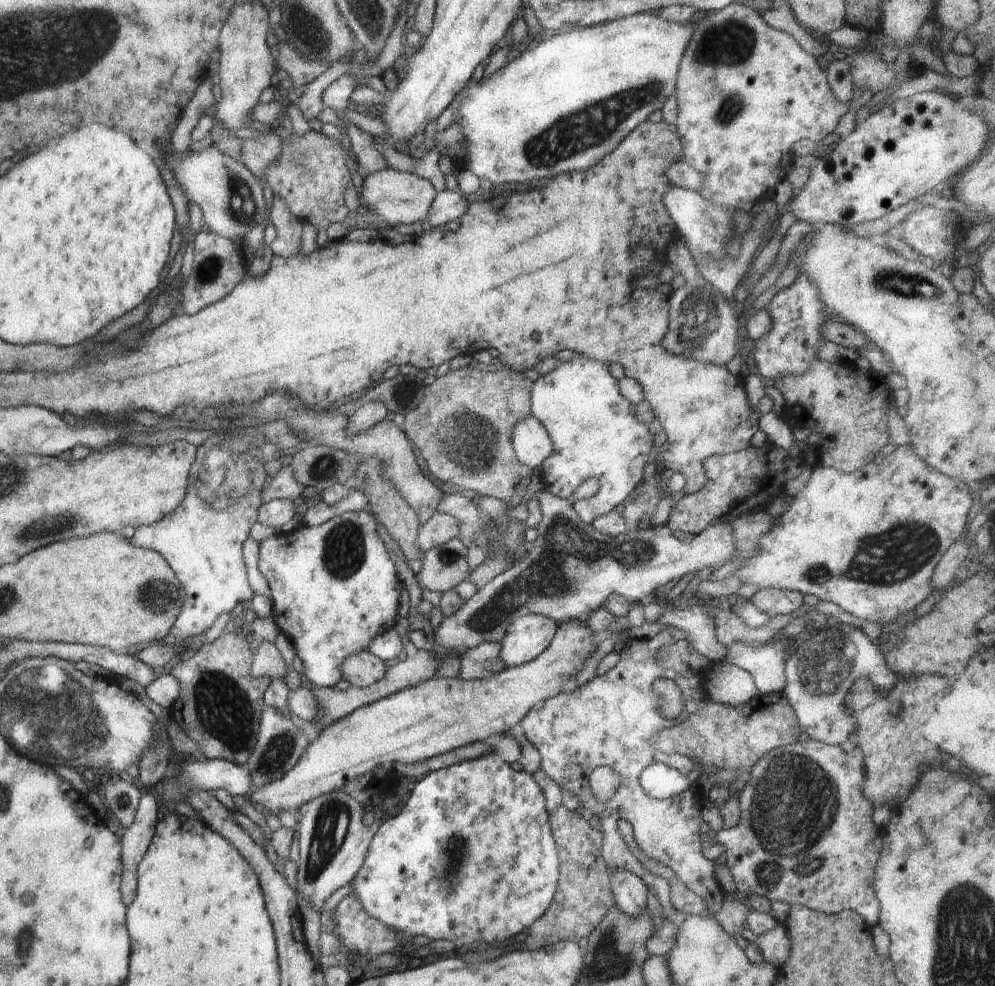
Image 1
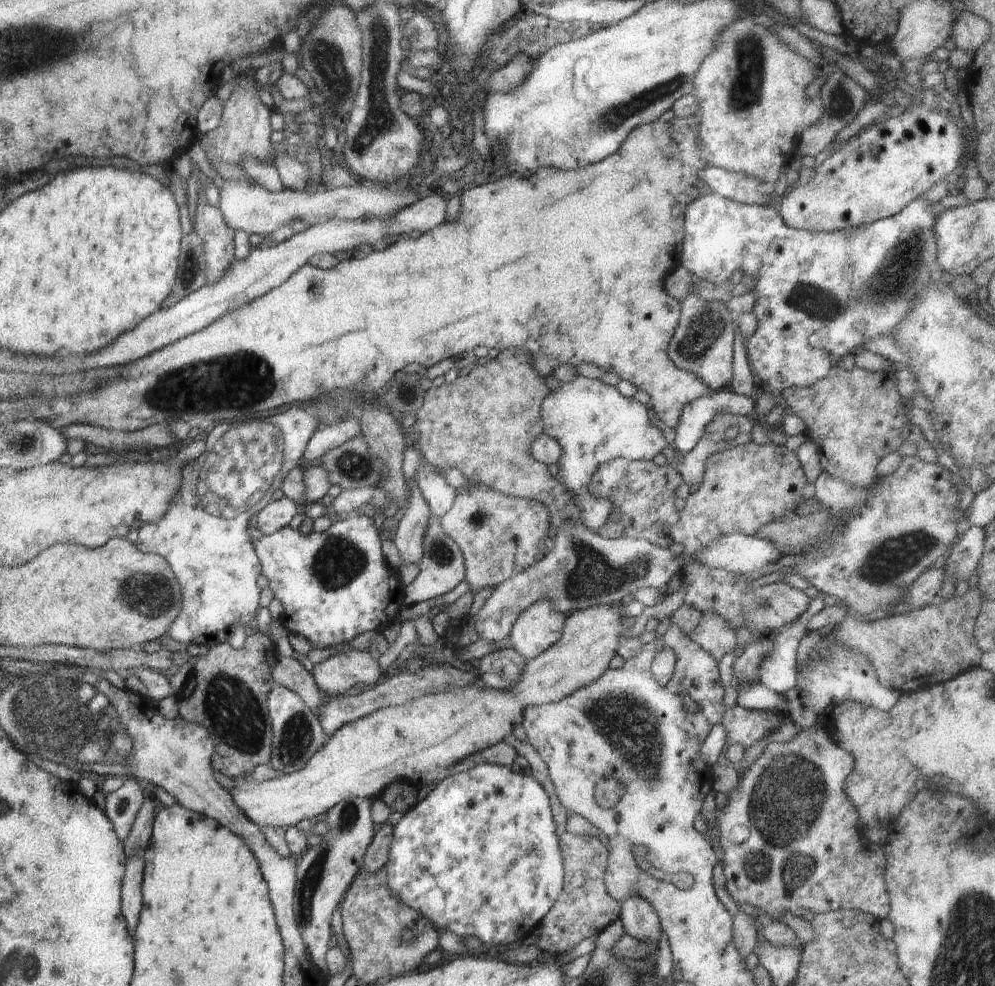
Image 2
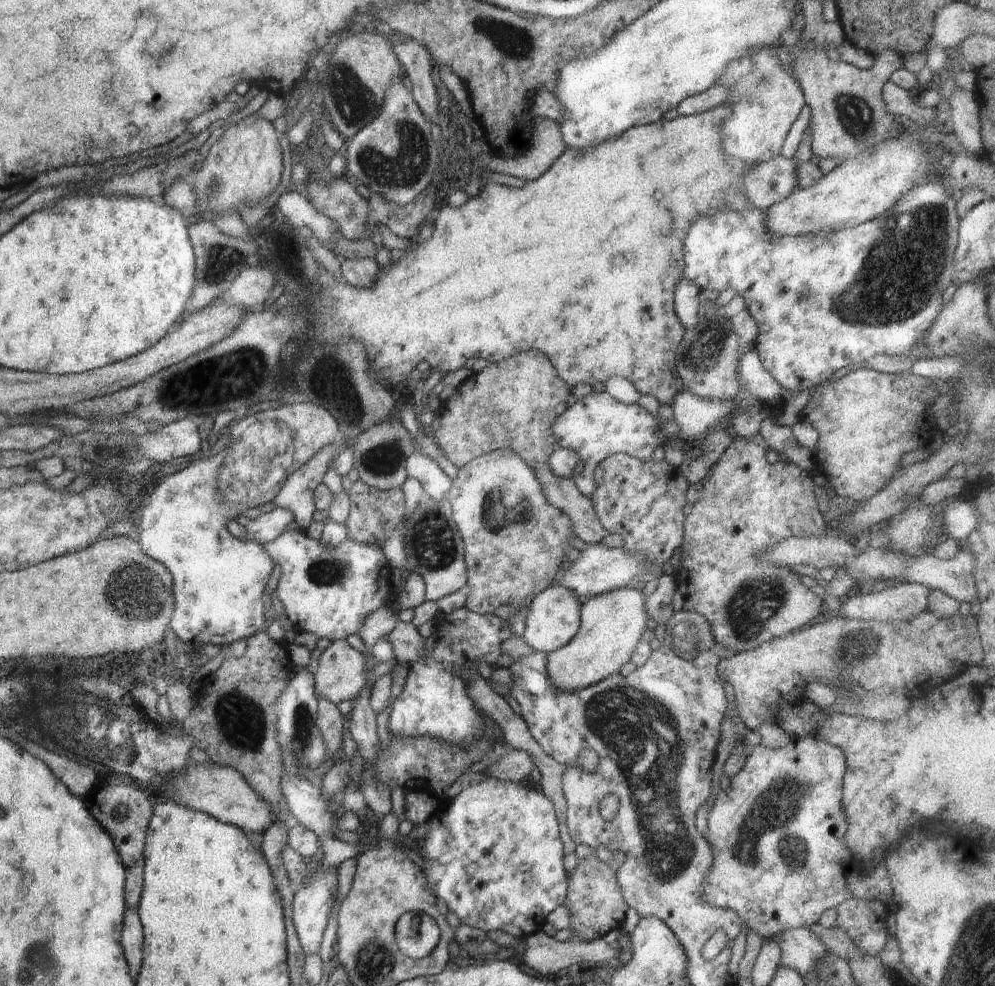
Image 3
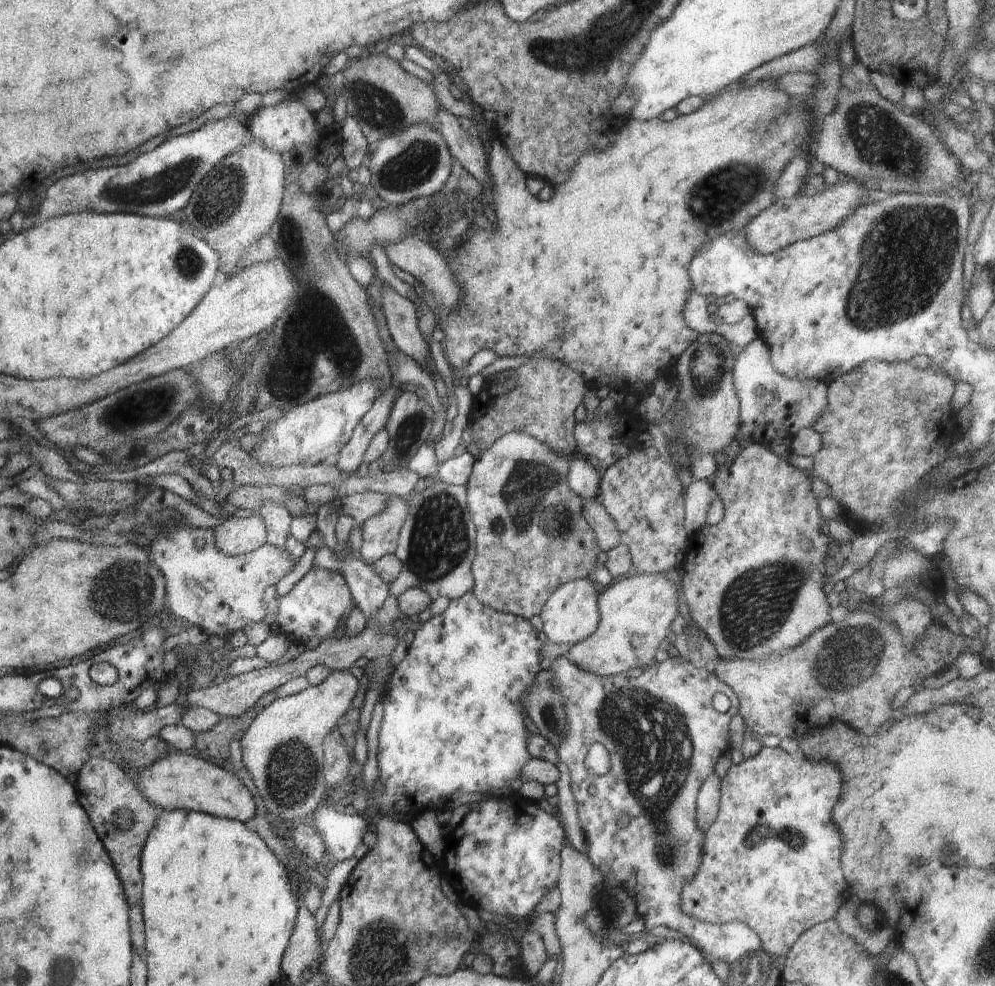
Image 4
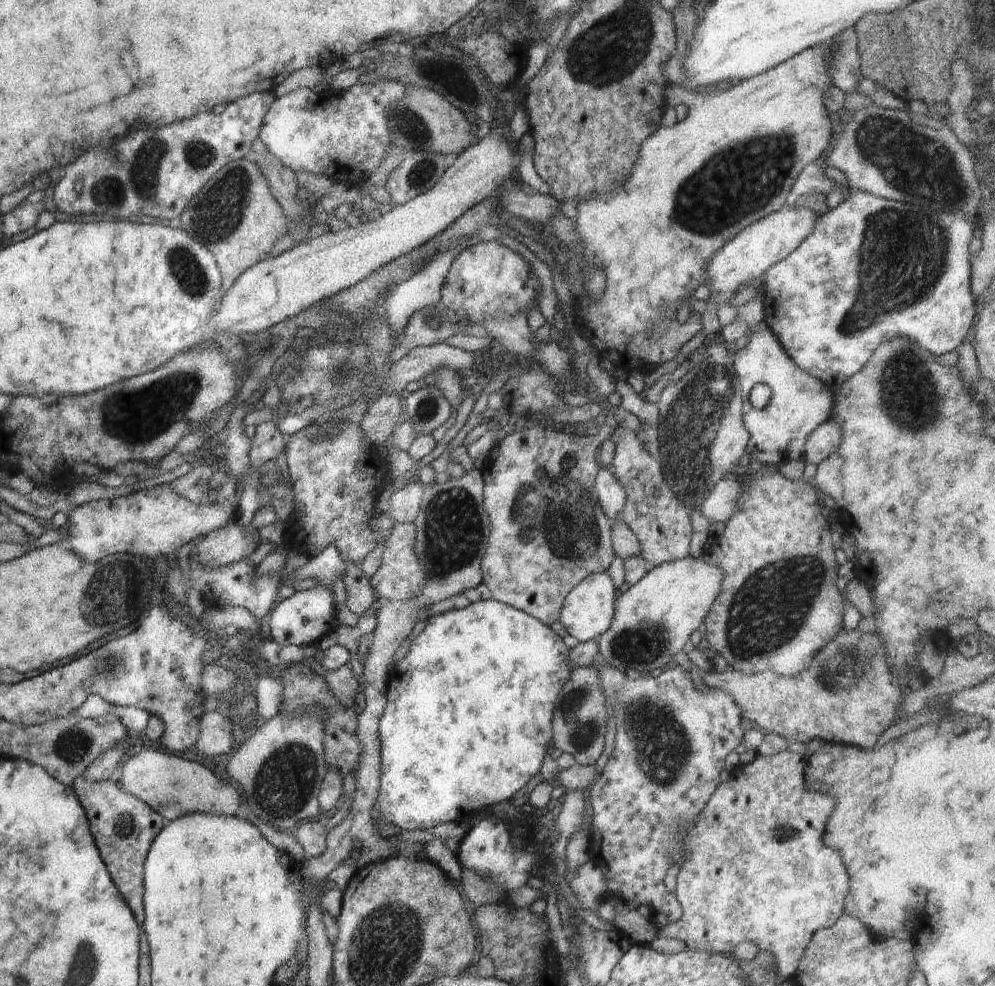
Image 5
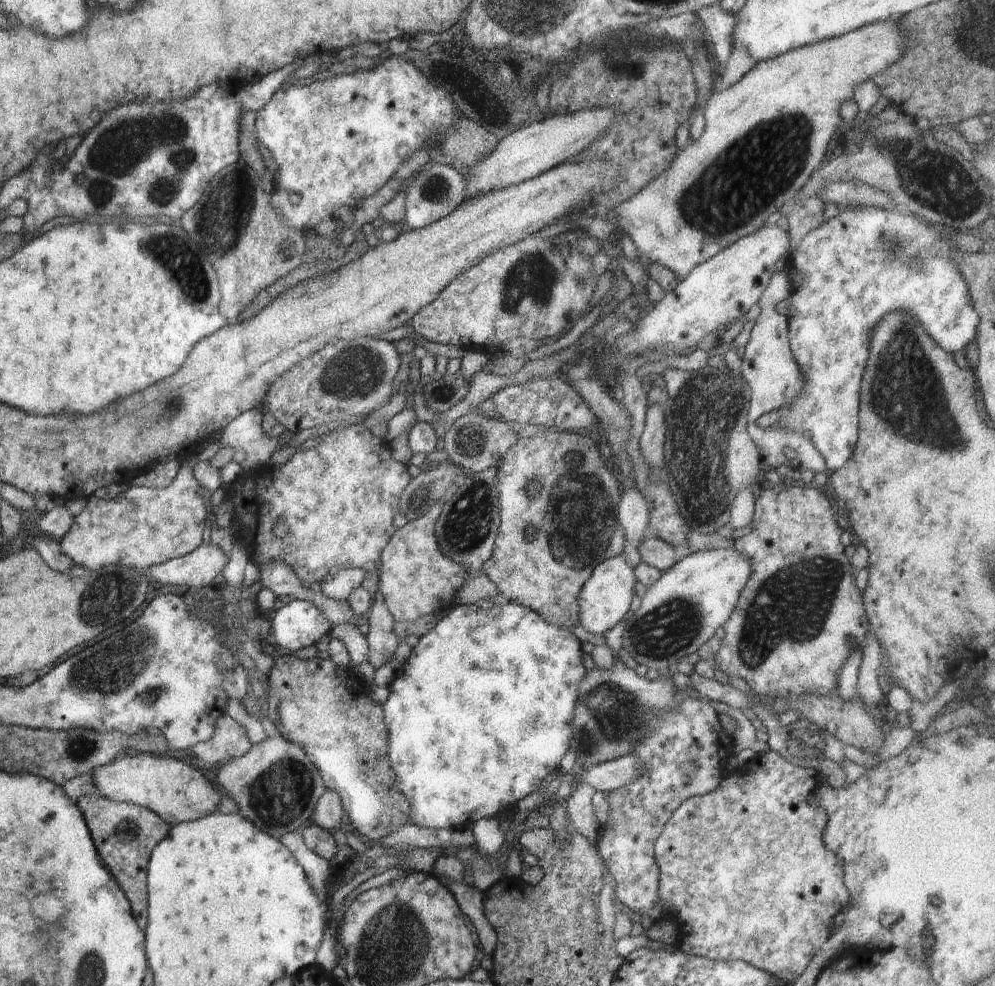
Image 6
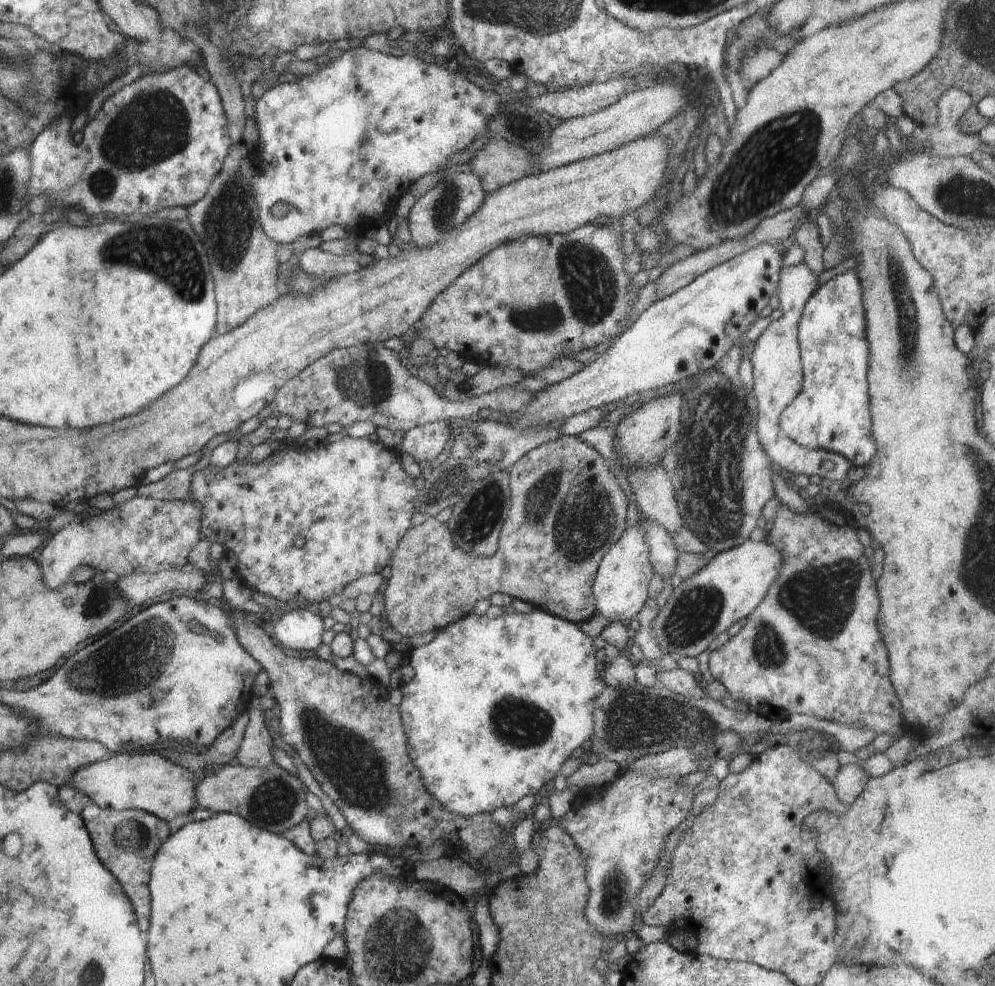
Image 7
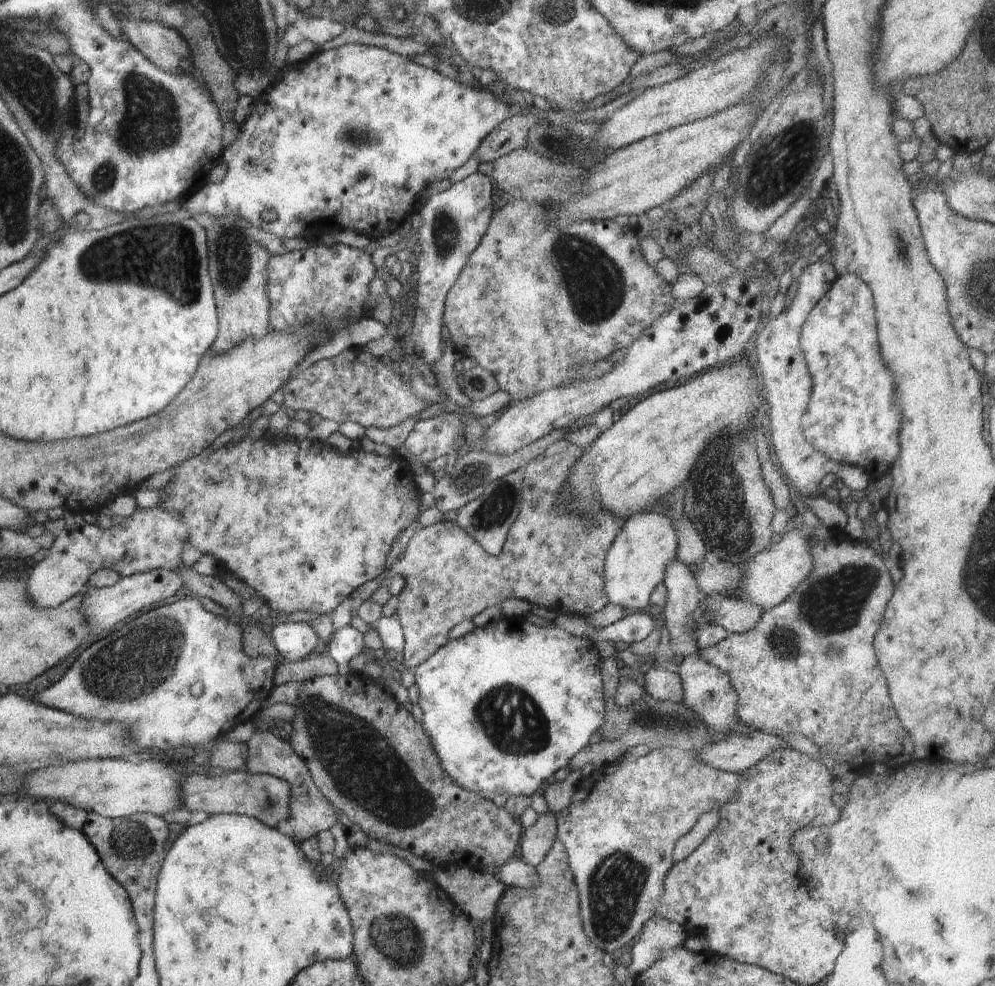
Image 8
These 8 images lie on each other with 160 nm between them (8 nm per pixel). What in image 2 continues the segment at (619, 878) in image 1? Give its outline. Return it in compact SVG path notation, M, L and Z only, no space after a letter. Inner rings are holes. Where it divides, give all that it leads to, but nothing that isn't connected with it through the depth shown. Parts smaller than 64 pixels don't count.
M634 895L621 903L620 918L625 934L645 943L656 944L658 956L659 936L662 930L659 916L650 903Z

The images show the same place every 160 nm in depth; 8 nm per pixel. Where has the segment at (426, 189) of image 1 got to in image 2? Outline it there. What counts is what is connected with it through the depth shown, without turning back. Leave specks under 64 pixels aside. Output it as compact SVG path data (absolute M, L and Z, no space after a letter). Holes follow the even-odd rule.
M359 175L355 176L360 179L353 187L337 187L333 189L318 189L313 193L308 191L283 191L273 193L263 187L250 184L247 181L225 180L225 184L220 190L219 209L222 211L227 225L234 230L244 229L249 235L260 234L262 238L278 228L290 225L294 220L301 220L314 226L332 219L338 220L356 220L361 219L364 214L370 214L371 217L383 217L402 207L409 205L412 201L420 198L410 186L406 188L388 188L388 186L372 183L364 180ZM388 188L388 192L382 192Z

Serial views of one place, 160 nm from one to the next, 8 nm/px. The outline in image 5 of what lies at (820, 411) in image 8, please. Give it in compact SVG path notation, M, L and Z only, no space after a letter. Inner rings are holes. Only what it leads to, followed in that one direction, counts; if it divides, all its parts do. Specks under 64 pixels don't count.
M856 191L846 195L846 198L836 206L829 209L817 218L816 226L812 232L802 241L792 254L784 260L772 265L762 276L765 286L764 300L760 303L764 311L764 320L769 330L772 330L786 351L786 354L810 376L822 380L833 394L838 393L842 388L842 382L862 370L862 366L870 360L873 350L884 340L894 337L906 337L910 342L918 343L928 353L939 357L946 352L952 352L964 342L964 337L976 316L976 309L979 307L970 291L970 280L972 280L971 255L968 245L974 234L978 233L972 217L958 216L951 212L936 211L923 206L916 206L910 203L885 199L863 191ZM829 418L812 431L805 444L806 462L818 465L825 461L834 450L838 450L842 442L842 430L840 426L832 426L832 424Z

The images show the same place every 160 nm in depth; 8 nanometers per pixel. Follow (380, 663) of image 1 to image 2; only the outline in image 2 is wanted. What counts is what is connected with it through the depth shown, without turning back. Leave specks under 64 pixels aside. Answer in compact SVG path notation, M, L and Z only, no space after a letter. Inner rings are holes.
M354 648L339 649L337 654L325 658L319 664L313 666L313 677L316 684L324 692L325 695L344 695L353 692L353 686L356 684L364 684L365 686L373 686L380 680L380 667L376 660L368 650L356 650Z

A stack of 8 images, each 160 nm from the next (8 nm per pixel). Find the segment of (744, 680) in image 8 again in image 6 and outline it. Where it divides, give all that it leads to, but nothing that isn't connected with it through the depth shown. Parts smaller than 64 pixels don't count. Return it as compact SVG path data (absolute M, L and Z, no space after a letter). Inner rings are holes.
M797 483L795 487L787 486L771 487L766 492L761 492L760 498L755 500L755 511L753 516L754 529L750 534L746 534L731 544L739 551L749 556L753 564L753 573L750 580L746 583L745 589L739 598L737 608L730 616L729 620L722 626L725 630L725 636L721 640L720 649L718 650L714 665L726 675L732 675L738 679L746 680L748 686L756 695L761 695L766 699L789 699L790 696L802 696L802 694L818 695L819 697L829 697L838 690L838 678L842 666L846 664L846 660L850 658L852 650L855 647L863 647L866 642L866 632L870 629L870 623L864 606L862 606L862 596L860 590L855 583L855 573L852 574L852 566L849 558L844 554L846 545L843 542L844 530L836 521L836 514L826 498L826 494L818 490L814 490L814 485L804 485Z

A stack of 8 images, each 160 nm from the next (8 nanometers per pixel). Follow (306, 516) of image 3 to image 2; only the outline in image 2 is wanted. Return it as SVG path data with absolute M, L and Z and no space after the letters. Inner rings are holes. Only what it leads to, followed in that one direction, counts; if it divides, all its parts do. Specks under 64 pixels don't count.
M355 420L342 421L329 427L318 426L318 430L308 441L303 458L310 462L310 465L318 464L327 451L335 449L360 433L360 423Z

